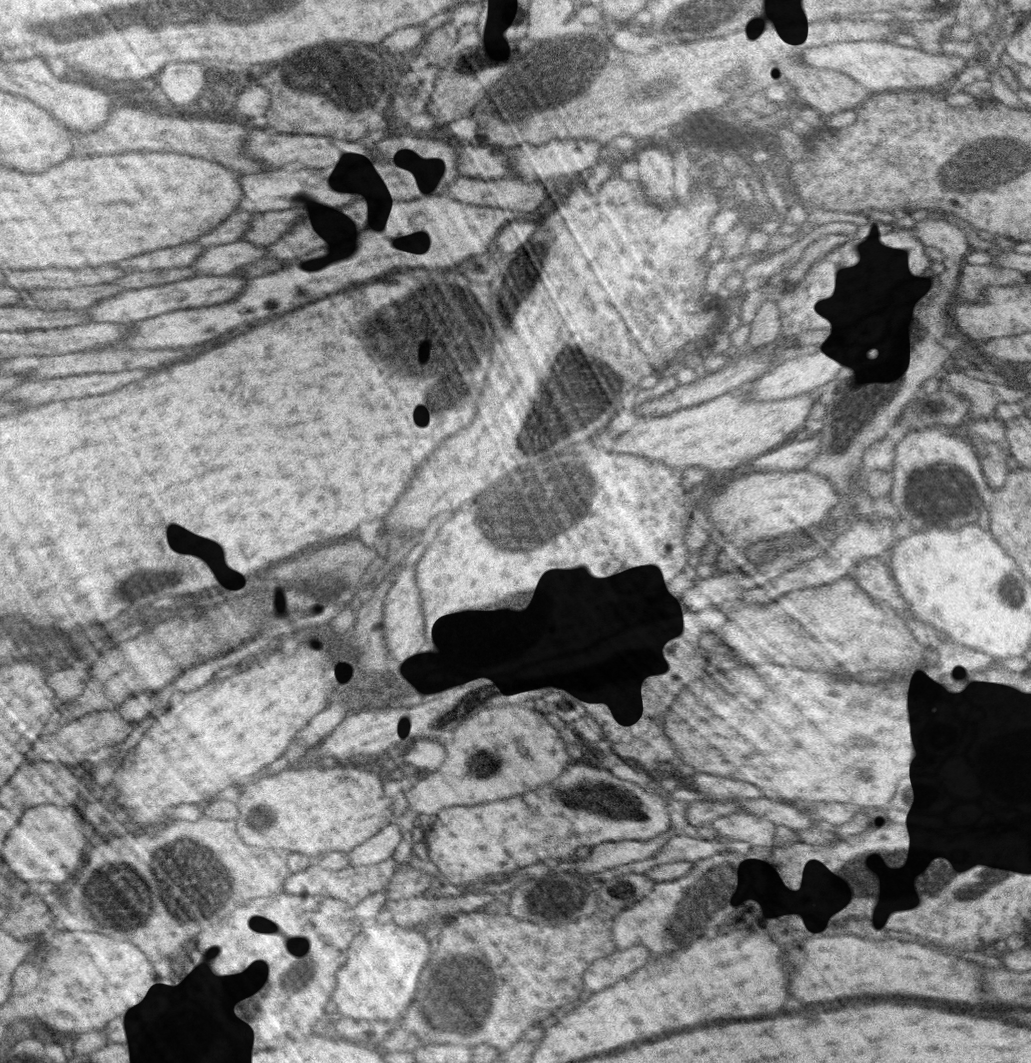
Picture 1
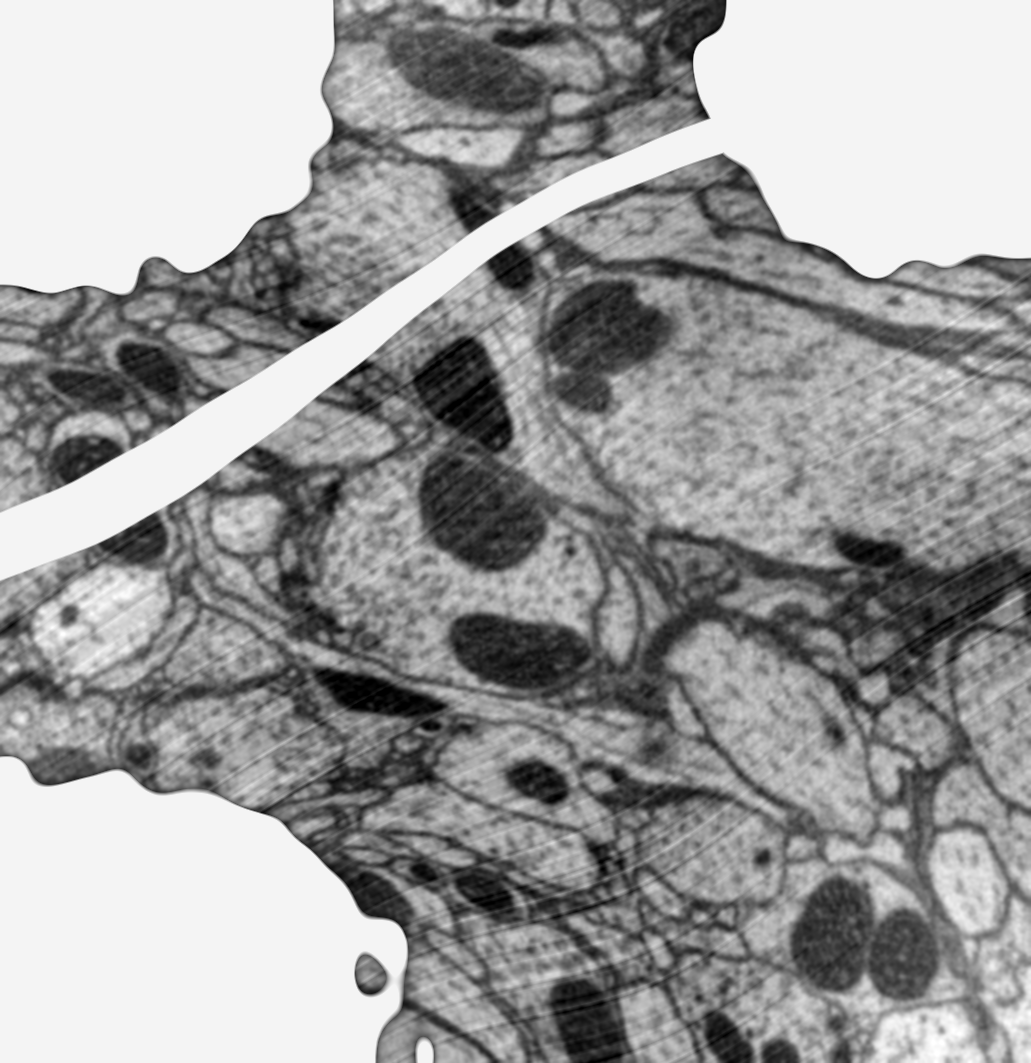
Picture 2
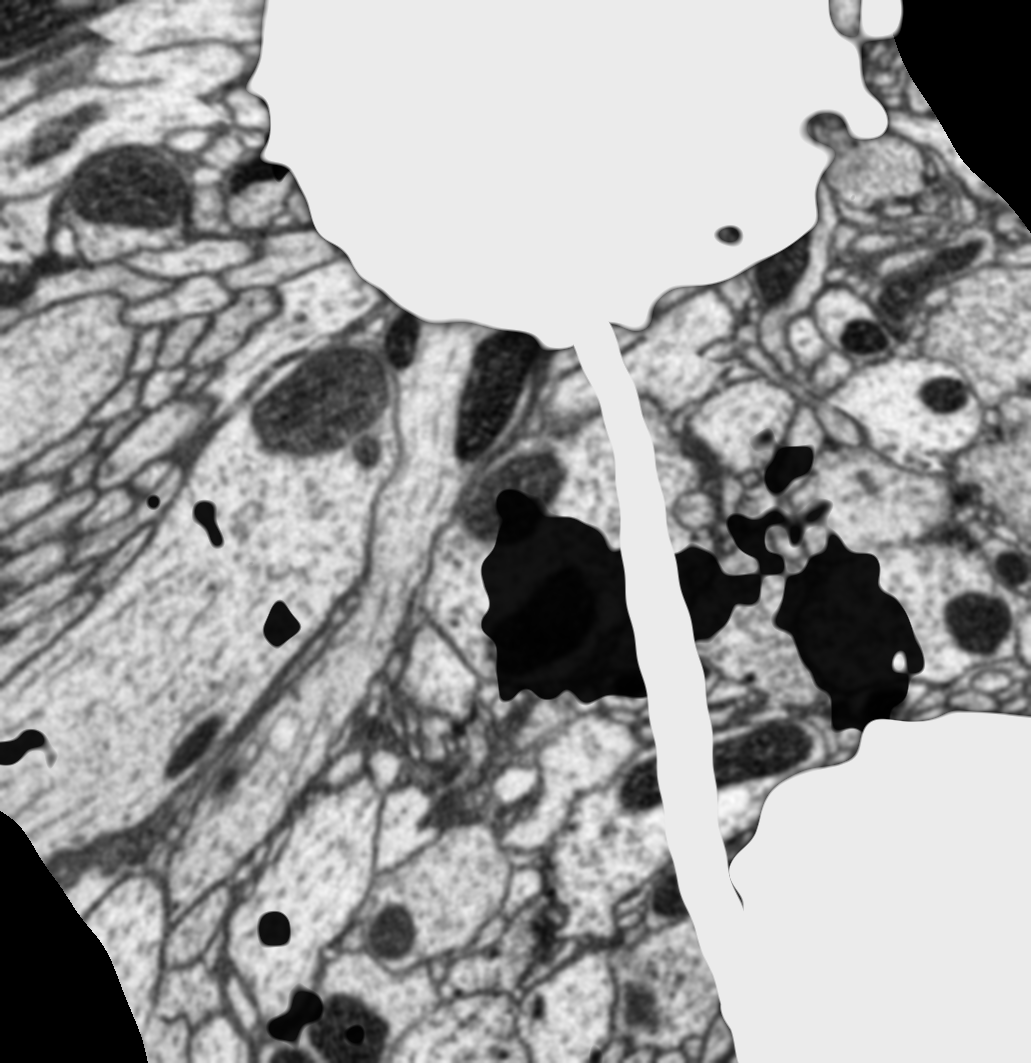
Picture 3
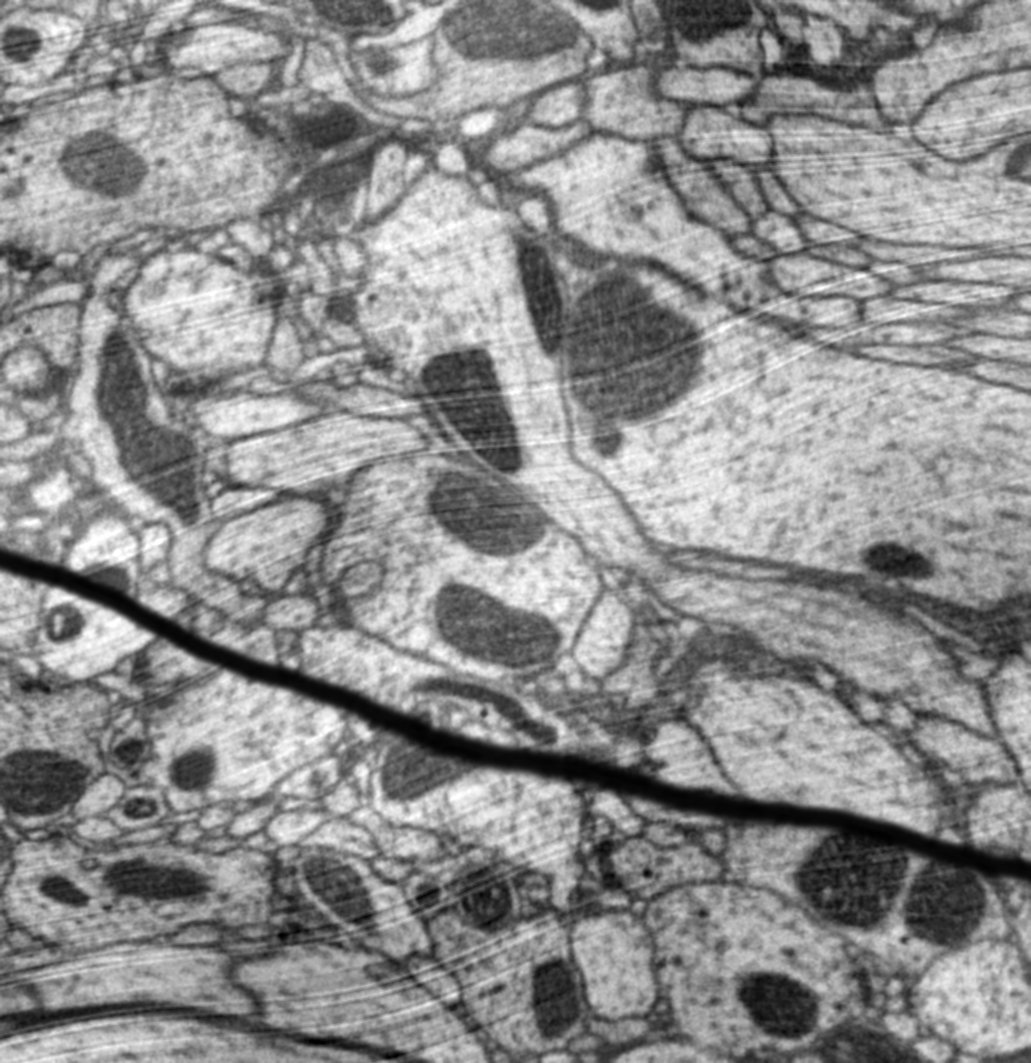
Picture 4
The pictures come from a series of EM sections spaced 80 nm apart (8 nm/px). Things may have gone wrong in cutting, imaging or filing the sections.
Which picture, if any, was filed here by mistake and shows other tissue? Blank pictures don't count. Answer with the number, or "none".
none

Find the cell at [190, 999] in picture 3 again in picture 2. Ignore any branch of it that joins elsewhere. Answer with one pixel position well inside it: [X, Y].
[962, 794]

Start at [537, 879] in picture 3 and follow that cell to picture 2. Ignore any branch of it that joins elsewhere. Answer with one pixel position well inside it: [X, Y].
[651, 890]

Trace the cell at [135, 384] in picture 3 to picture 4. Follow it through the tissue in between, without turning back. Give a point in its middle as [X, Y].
[813, 231]

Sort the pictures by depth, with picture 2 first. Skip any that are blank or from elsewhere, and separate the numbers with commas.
2, 1, 4, 3

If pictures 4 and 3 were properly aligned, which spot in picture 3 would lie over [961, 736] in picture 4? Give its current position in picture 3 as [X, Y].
[204, 899]

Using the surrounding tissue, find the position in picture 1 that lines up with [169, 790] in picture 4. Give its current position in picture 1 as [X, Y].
[887, 785]

